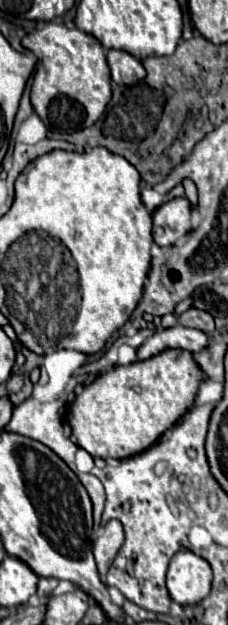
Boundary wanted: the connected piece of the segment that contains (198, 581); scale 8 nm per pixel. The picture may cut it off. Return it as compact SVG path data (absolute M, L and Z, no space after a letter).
M189 550L177 552L167 570L167 590L173 602L199 604L211 592L211 566Z

